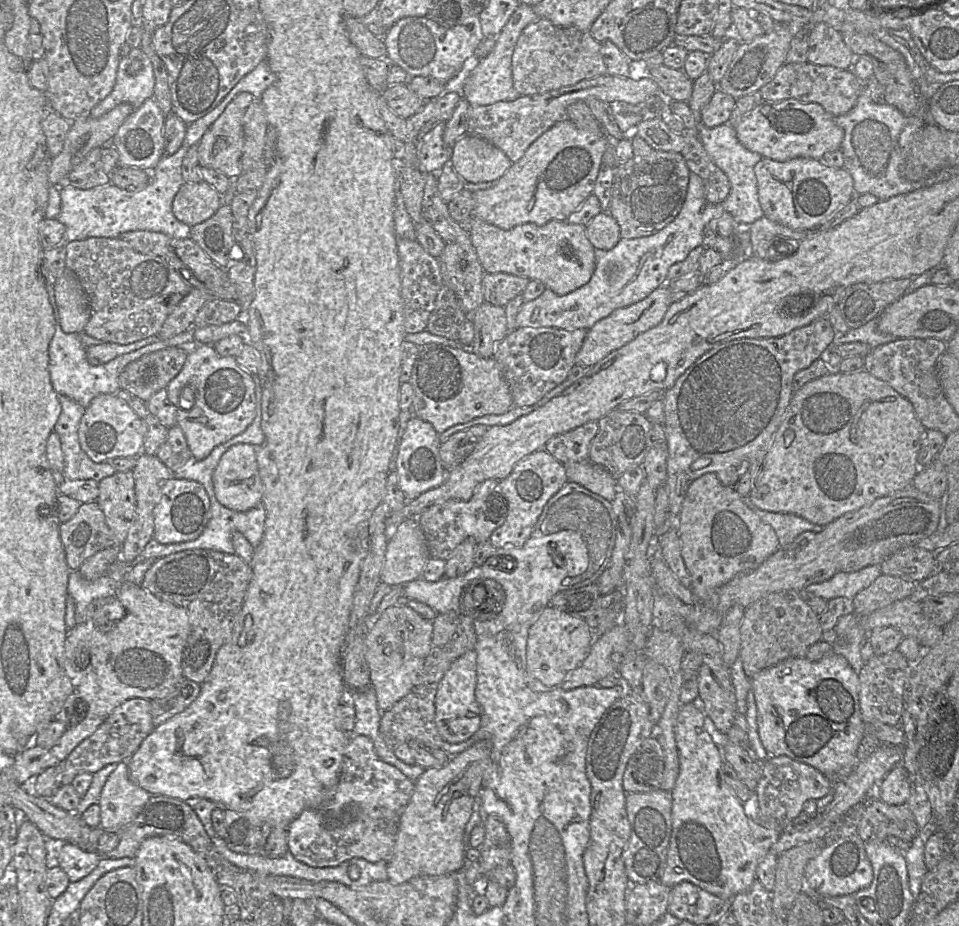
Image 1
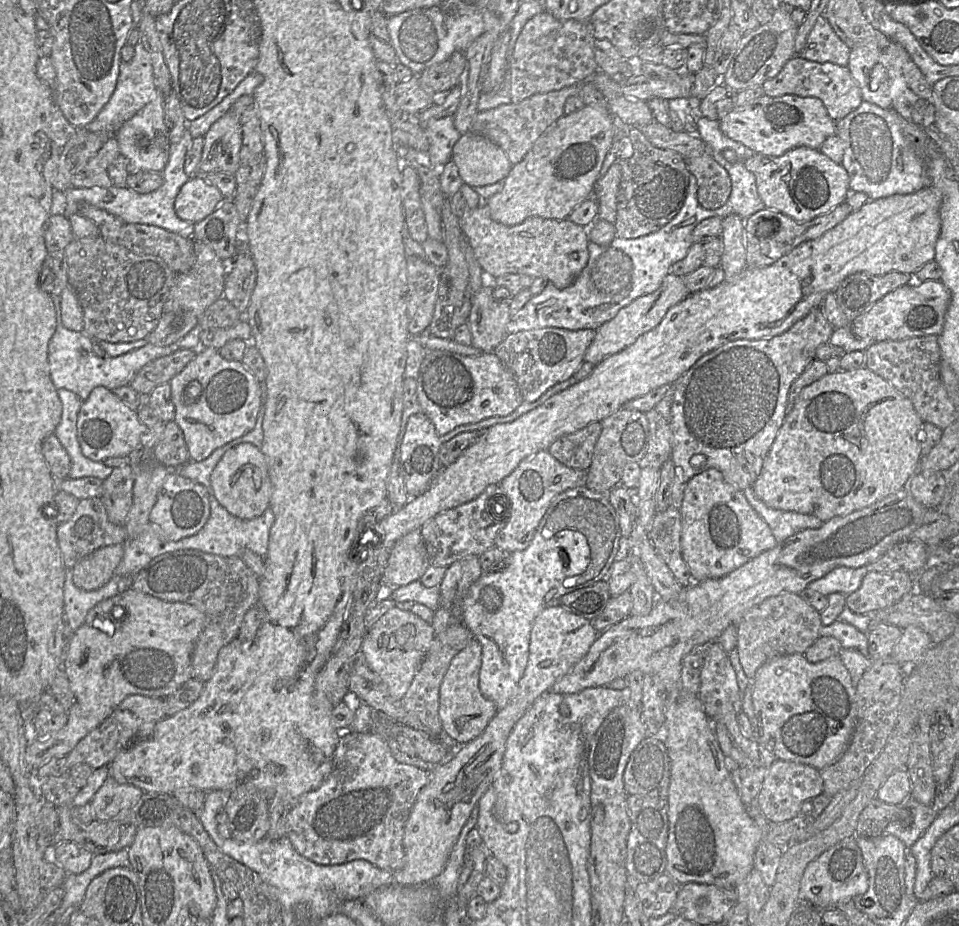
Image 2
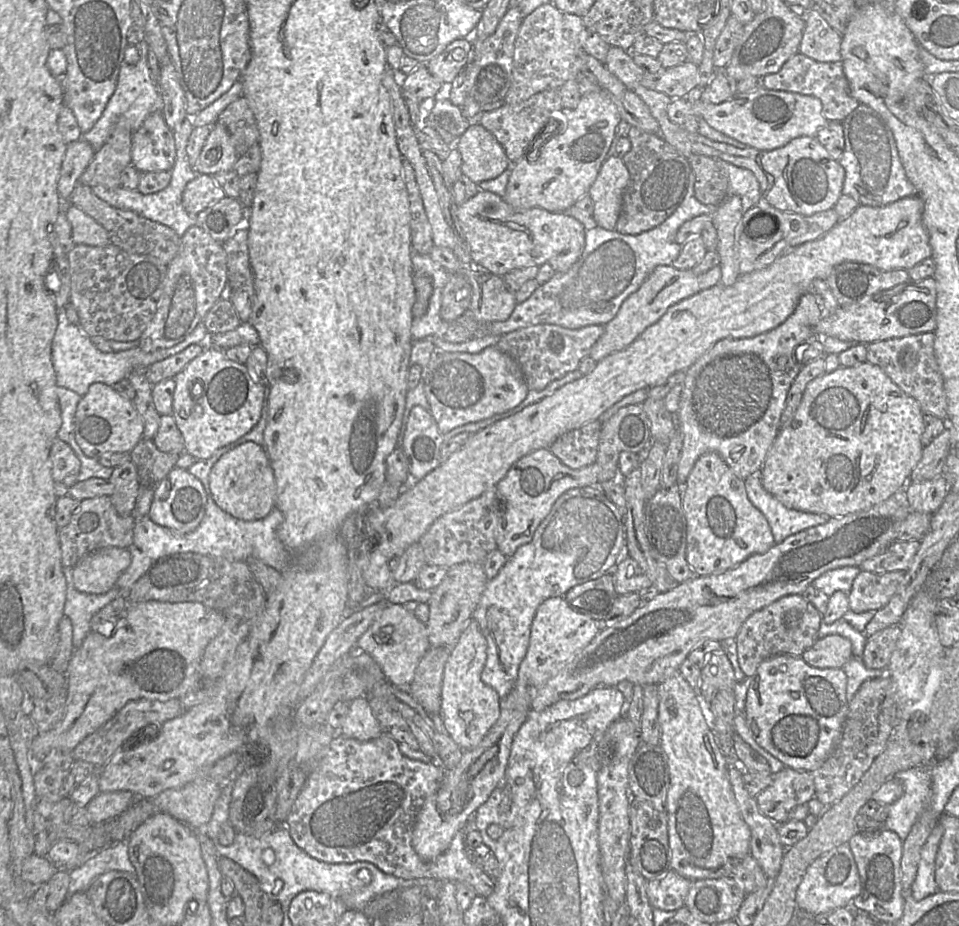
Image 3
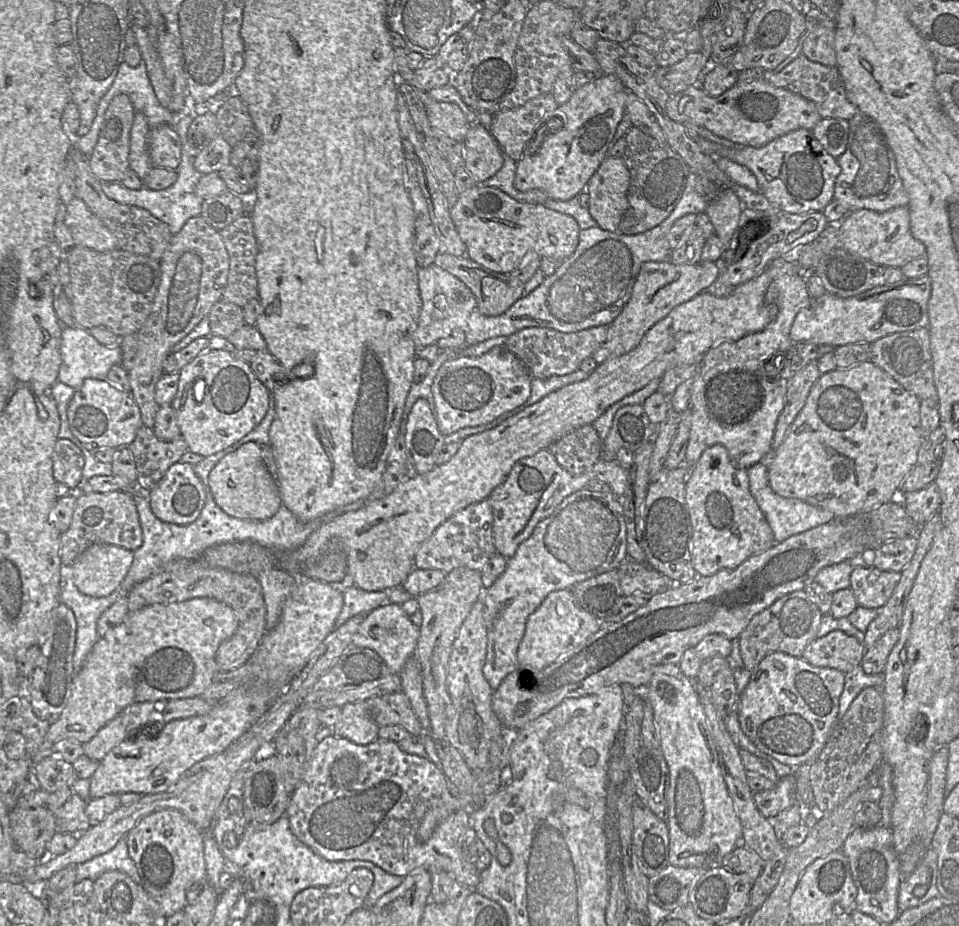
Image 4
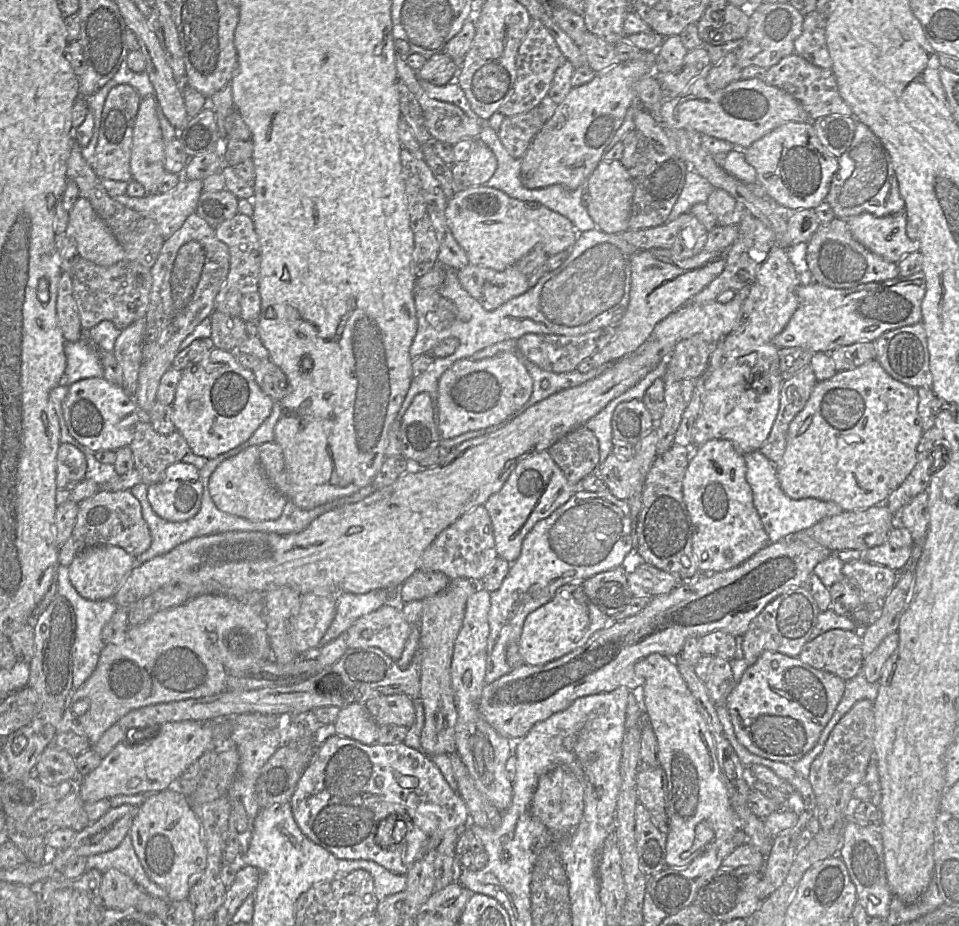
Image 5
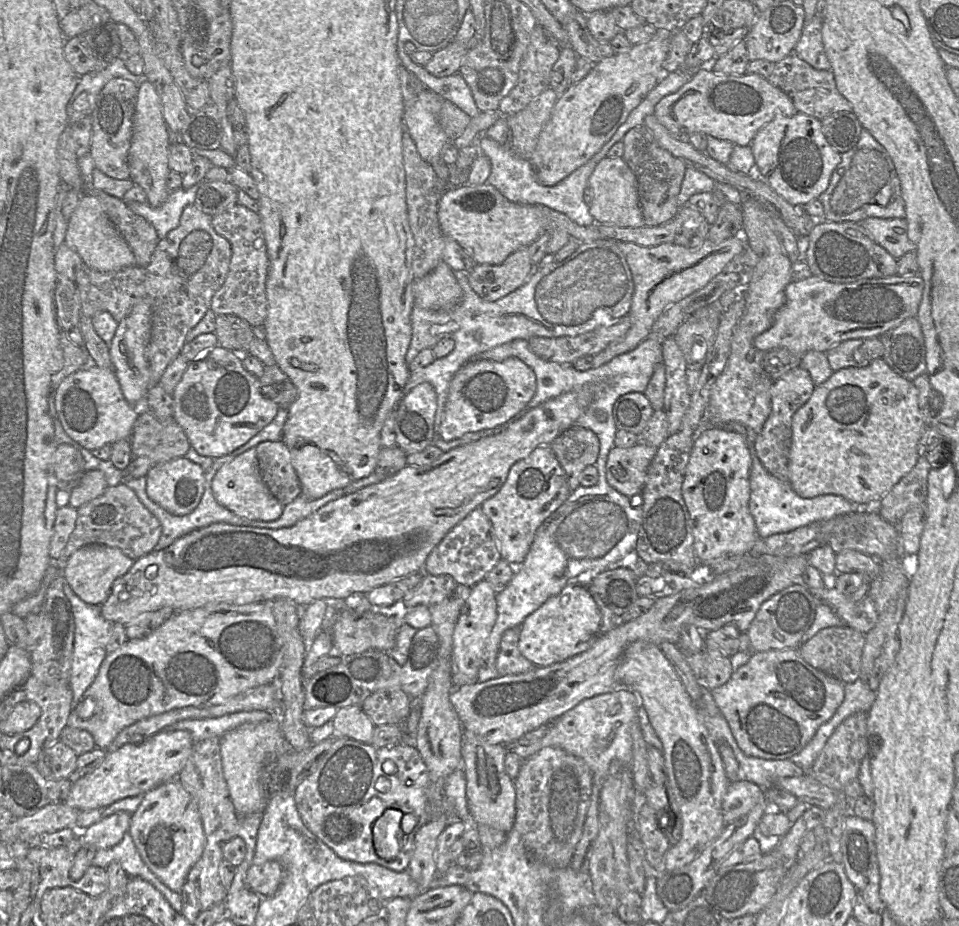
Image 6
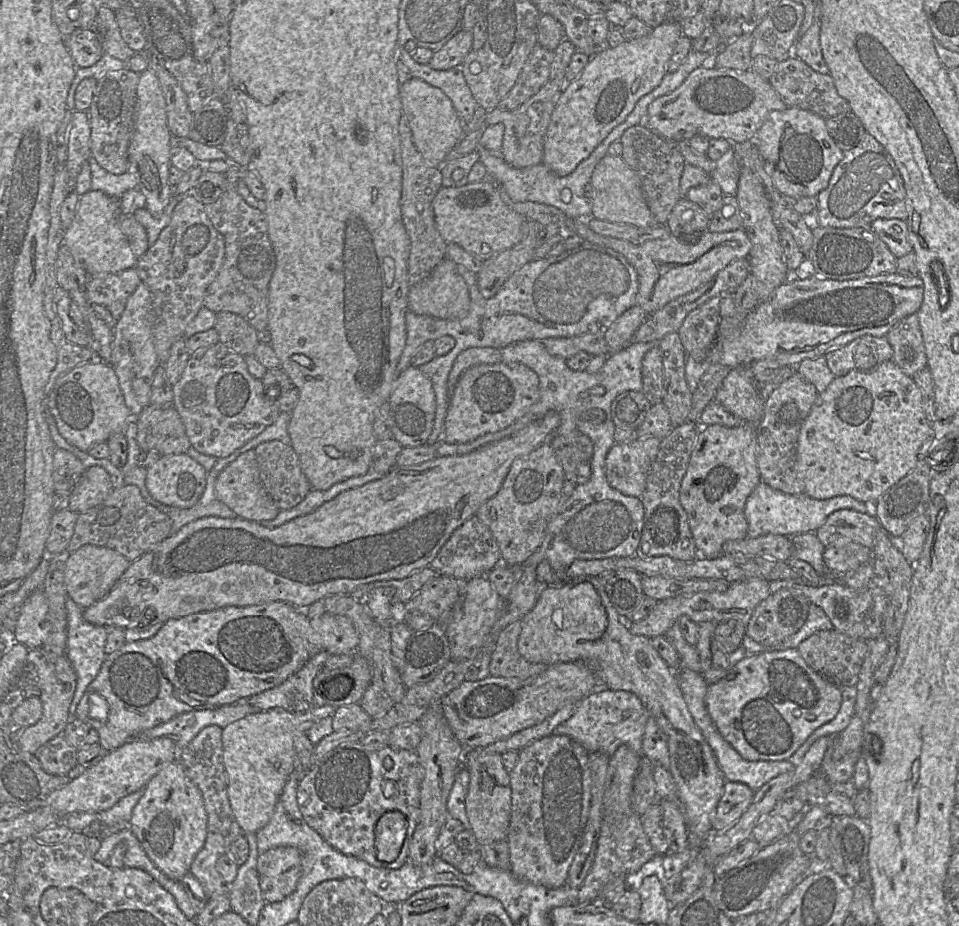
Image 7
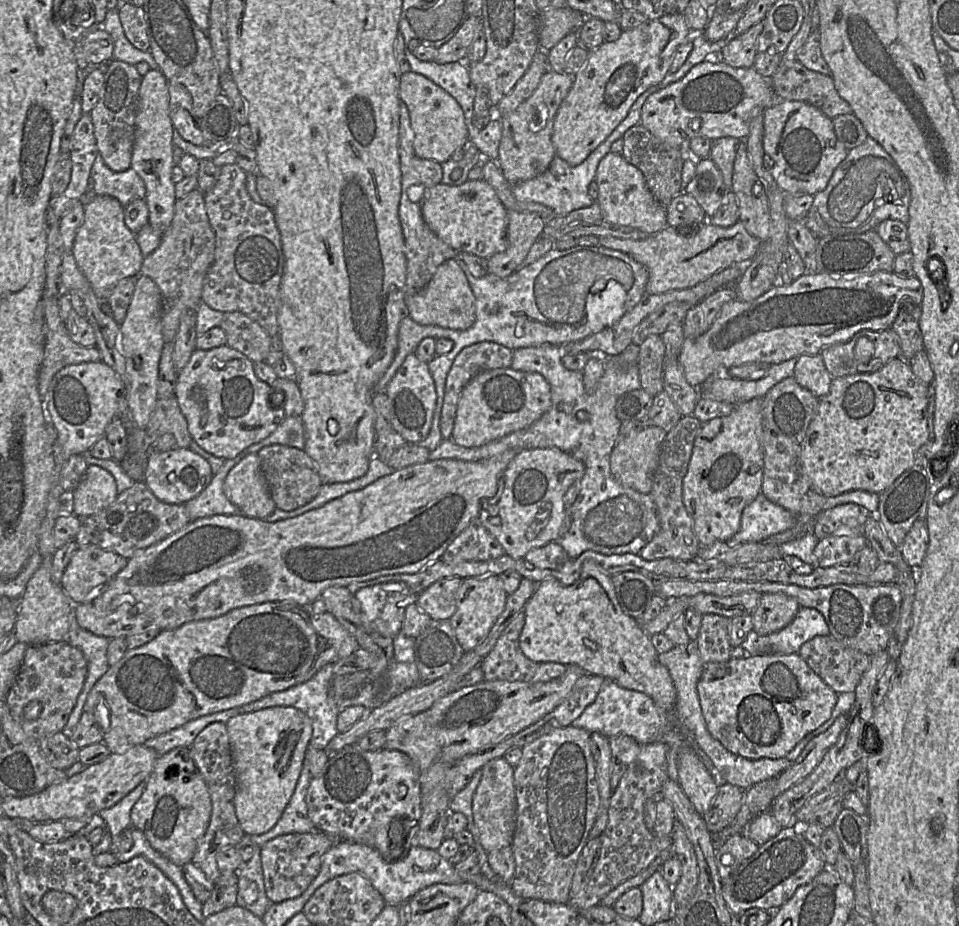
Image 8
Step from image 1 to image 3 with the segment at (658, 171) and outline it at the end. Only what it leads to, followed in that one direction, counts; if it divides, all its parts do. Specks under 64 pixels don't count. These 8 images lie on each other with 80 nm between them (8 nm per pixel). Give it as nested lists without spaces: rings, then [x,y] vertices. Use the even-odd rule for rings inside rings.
[[[630,126],[627,137],[631,141],[631,149],[622,159],[630,178],[623,192],[622,209],[615,230],[636,235],[660,225],[679,207],[686,195],[692,169],[688,159],[660,134]]]

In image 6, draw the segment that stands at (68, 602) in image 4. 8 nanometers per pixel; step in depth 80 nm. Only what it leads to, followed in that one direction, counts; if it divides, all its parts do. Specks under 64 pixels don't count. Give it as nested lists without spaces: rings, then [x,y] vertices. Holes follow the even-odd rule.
[[[65,578],[63,590],[71,604],[75,622],[73,656],[70,675],[70,687],[73,692],[70,709],[71,712],[76,710],[76,706],[80,698],[93,683],[99,672],[101,663],[107,655],[106,645],[109,641],[114,623],[106,620],[101,615],[100,606],[87,604],[82,601],[71,589]]]

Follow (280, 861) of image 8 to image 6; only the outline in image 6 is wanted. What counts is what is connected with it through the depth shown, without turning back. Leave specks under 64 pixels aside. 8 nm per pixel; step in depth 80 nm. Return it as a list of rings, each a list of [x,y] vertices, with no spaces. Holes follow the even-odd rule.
[[[275,860],[260,865],[252,865],[246,874],[246,886],[261,897],[270,897],[279,889],[284,872]]]

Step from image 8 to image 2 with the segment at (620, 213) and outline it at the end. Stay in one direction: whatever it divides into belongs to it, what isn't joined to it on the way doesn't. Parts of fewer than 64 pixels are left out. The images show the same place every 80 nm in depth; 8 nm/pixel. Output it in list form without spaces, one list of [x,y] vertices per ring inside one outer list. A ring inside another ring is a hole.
[[[617,160],[605,175],[597,179],[594,185],[593,198],[598,204],[598,217],[610,223],[615,223],[616,220],[616,196],[620,180],[621,166]]]

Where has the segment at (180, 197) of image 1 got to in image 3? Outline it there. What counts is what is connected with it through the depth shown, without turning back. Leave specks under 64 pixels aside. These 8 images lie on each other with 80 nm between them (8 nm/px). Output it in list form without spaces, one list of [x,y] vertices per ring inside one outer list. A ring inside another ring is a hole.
[[[197,173],[185,186],[182,205],[188,213],[198,215],[225,196],[224,190],[215,182],[213,176]]]

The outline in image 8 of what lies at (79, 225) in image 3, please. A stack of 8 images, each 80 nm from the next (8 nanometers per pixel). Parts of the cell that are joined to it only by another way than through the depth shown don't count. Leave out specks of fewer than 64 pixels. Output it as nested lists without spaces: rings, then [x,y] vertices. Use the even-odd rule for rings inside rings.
[[[96,195],[84,205],[84,221],[76,233],[72,255],[100,300],[107,300],[112,289],[123,278],[138,277],[144,258],[137,244],[135,233],[125,225],[123,206],[117,199],[107,195]]]

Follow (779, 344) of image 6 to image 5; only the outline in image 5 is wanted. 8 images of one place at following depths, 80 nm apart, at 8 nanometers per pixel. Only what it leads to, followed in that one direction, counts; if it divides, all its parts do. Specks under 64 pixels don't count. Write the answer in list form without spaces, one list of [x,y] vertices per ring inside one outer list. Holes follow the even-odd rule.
[[[922,272],[907,277],[898,276],[883,282],[871,282],[846,289],[830,288],[817,282],[808,285],[800,284],[796,288],[798,307],[786,327],[773,338],[772,343],[777,348],[801,347],[814,353],[831,353],[838,347],[856,342],[874,342],[887,331],[921,322],[921,302],[925,291],[926,281]]]

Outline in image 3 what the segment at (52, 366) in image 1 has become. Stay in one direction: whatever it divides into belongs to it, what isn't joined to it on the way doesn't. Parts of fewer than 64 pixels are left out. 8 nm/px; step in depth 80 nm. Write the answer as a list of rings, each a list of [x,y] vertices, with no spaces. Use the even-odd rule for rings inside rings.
[[[60,307],[60,310],[57,310],[57,315],[58,326],[53,337],[51,354],[56,383],[57,386],[70,389],[81,397],[88,392],[90,385],[95,382],[114,386],[120,380],[129,378],[136,369],[147,369],[153,363],[179,353],[192,344],[207,343],[209,337],[204,322],[200,322],[182,342],[168,349],[147,353],[139,347],[135,347],[121,352],[104,353],[94,346],[91,337],[84,332],[80,325],[75,325],[69,321],[65,307]]]

